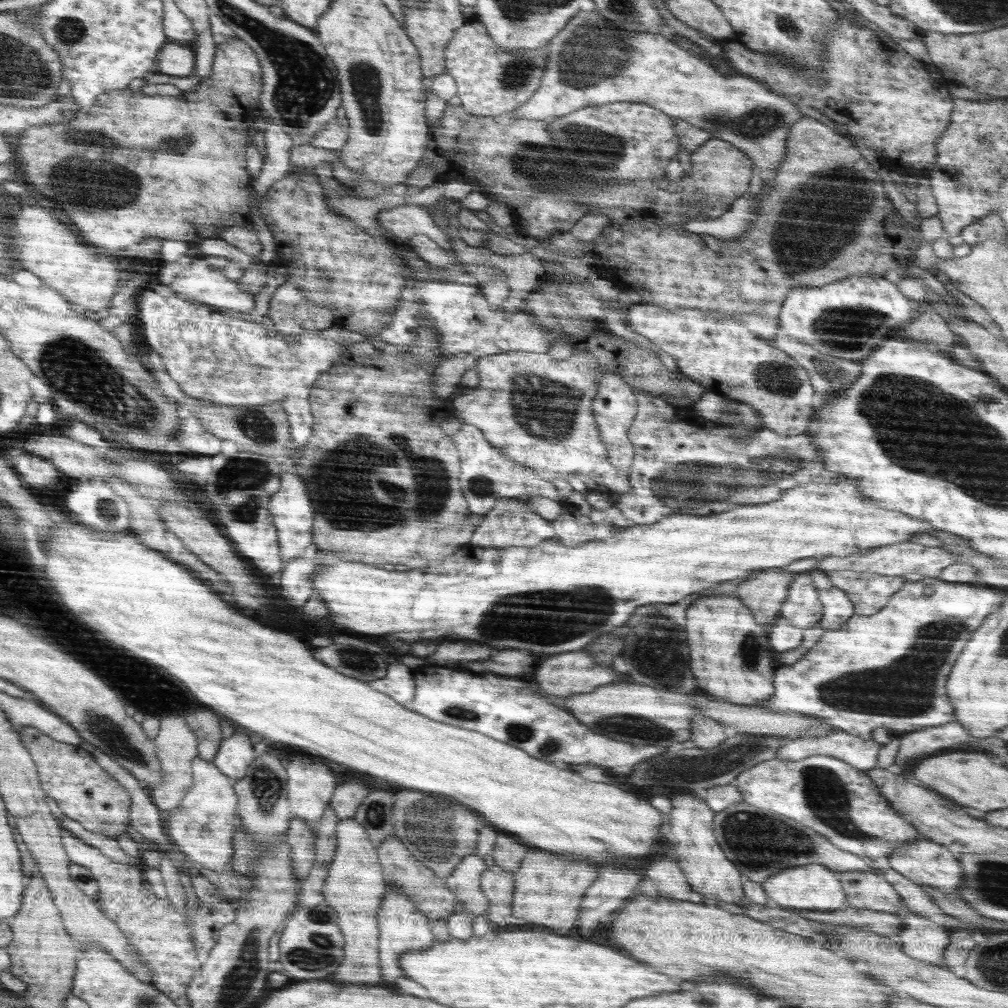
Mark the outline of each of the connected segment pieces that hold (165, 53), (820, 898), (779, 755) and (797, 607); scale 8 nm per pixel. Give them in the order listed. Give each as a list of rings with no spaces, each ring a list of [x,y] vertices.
[[[168,41],[157,58],[156,71],[174,76],[192,75],[195,72],[195,52],[188,46]]]
[[[812,863],[771,874],[761,885],[767,896],[781,907],[794,908],[796,912],[798,910],[836,910],[846,906],[844,902],[846,895],[838,880],[836,871],[832,872],[825,866]]]
[[[839,730],[819,737],[778,742],[774,759],[799,761],[809,756],[831,756],[866,772],[877,766],[880,748],[872,737],[863,739]]]
[[[798,574],[794,578],[780,614],[798,628],[810,628],[820,620],[822,604],[818,602],[818,592],[808,574]]]

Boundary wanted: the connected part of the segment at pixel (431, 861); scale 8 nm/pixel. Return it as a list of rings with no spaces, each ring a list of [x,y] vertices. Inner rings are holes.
[[[404,790],[396,794],[393,806],[395,832],[397,838],[406,846],[414,859],[420,861],[439,877],[446,878],[465,856],[474,855],[477,849],[479,830],[485,825],[480,814],[472,811],[458,801],[454,808],[446,806],[446,798],[430,796],[430,792],[414,792]],[[430,800],[434,800],[434,808],[430,808]],[[442,802],[442,808],[440,804]]]

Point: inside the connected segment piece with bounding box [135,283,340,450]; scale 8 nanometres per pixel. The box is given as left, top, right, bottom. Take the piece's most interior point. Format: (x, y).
(217, 358)

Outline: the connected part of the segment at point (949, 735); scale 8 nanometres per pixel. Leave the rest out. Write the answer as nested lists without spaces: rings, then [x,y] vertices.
[[[954,716],[948,724],[934,725],[933,727],[924,727],[917,731],[910,731],[901,734],[900,748],[894,760],[893,771],[907,775],[912,763],[918,762],[922,757],[928,754],[936,754],[942,751],[942,748],[950,746],[960,746],[960,744],[972,744],[972,746],[1007,746],[1007,742],[994,737],[982,737],[976,740],[976,737],[968,736],[967,728],[957,721]]]

